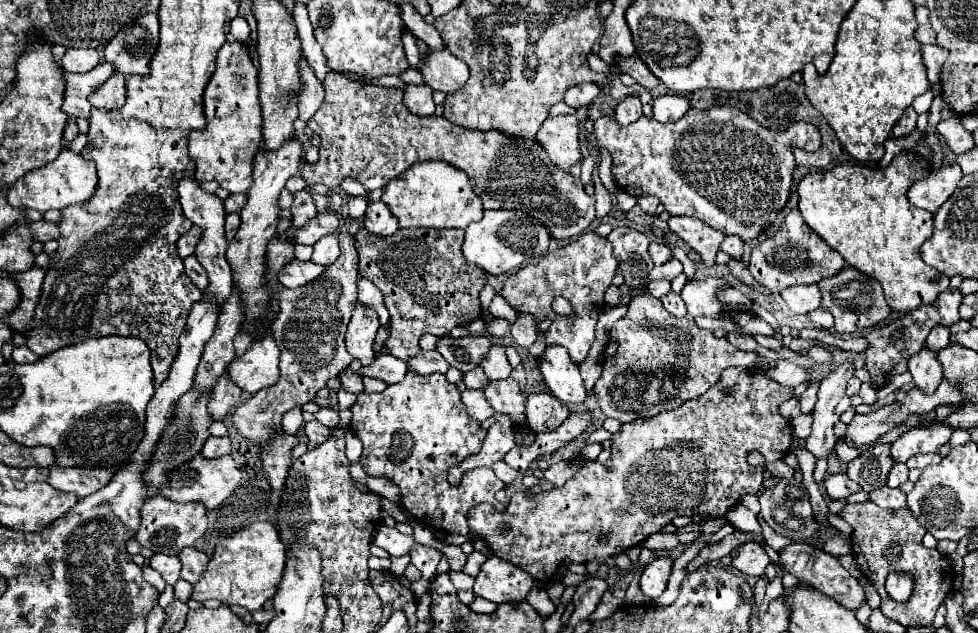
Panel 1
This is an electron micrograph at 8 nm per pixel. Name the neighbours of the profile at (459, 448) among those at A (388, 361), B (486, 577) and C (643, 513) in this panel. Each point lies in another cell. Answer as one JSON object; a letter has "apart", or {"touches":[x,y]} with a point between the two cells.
{"A":{"touches":[401,380]},"B":"apart","C":{"touches":[480,503]}}

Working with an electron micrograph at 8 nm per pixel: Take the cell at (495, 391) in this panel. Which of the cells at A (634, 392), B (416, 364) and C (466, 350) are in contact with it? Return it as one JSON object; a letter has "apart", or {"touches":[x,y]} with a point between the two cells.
{"A":"apart","B":"apart","C":"apart"}

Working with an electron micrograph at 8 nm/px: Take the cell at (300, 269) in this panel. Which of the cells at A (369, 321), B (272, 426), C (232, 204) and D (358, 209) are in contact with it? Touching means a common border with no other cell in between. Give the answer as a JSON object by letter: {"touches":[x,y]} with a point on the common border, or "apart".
{"A":"apart","B":{"touches":[306,283]},"C":"apart","D":"apart"}

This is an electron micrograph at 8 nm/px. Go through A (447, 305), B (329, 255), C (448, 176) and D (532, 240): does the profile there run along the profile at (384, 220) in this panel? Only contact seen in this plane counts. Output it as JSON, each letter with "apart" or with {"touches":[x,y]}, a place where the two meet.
{"A":{"touches":[378,235]},"B":"apart","C":{"touches":[391,212]},"D":"apart"}

